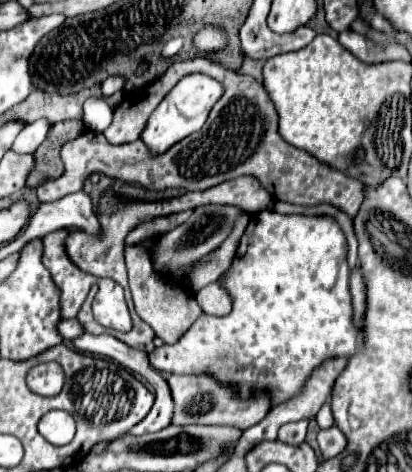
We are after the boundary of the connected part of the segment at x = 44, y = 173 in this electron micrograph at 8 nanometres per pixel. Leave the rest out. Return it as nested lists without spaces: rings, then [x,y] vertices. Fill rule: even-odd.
[[[48,138],[40,144],[40,148],[32,154],[34,168],[28,174],[26,186],[36,188],[38,184],[58,178],[64,172],[64,162],[60,158],[60,148],[64,142],[48,142]]]

